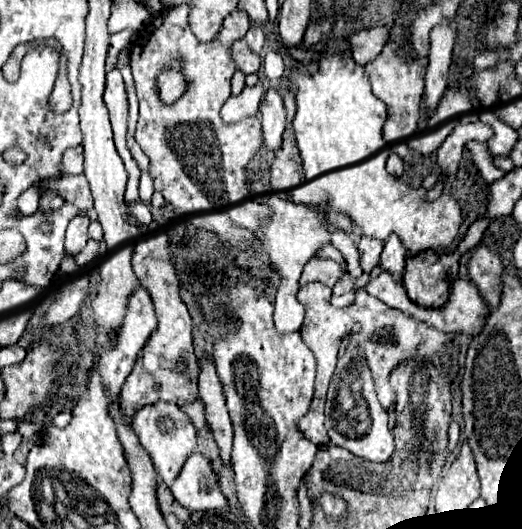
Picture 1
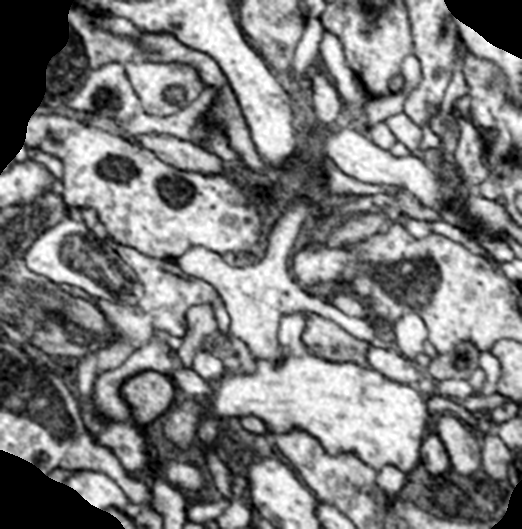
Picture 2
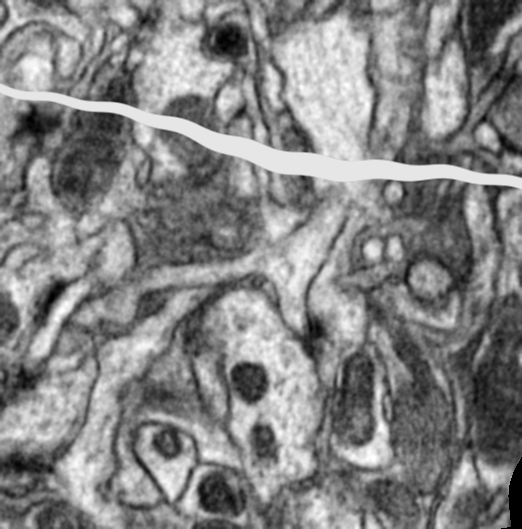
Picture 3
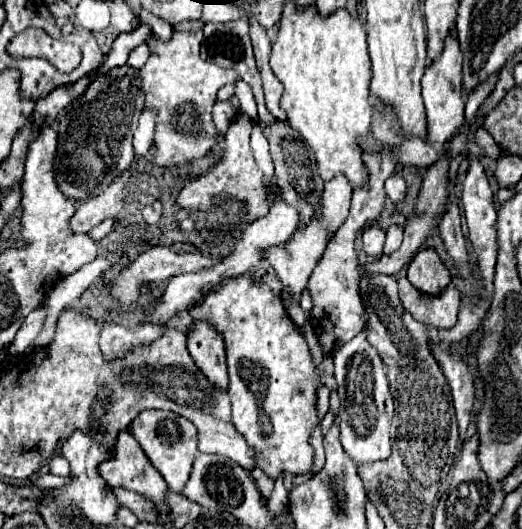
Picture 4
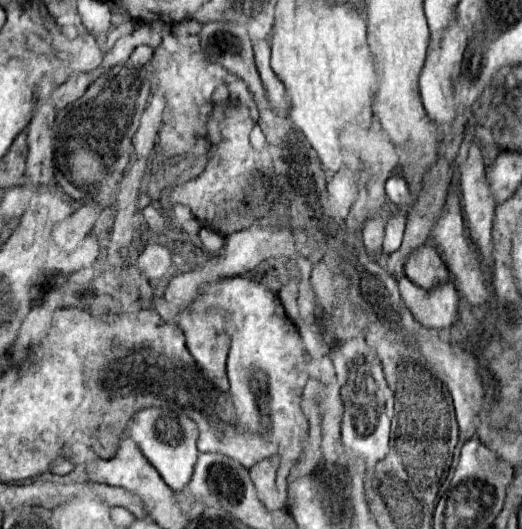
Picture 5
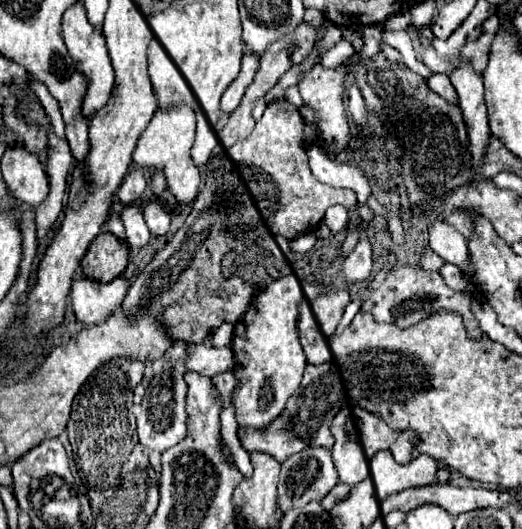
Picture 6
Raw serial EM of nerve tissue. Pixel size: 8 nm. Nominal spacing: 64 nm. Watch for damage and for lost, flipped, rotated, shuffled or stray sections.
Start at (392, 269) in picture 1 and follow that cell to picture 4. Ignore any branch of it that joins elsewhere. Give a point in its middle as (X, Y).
(394, 236)

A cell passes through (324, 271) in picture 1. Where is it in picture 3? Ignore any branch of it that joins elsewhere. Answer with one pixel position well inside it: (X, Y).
(367, 278)

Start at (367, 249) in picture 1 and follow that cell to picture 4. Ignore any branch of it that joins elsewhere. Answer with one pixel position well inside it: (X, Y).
(374, 238)

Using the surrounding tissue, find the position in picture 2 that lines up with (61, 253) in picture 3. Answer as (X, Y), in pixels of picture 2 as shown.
(390, 113)

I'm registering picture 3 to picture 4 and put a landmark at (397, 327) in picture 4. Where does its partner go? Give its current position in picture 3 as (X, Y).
(397, 329)

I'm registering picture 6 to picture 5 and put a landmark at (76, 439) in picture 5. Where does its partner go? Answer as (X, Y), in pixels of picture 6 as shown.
(436, 443)

